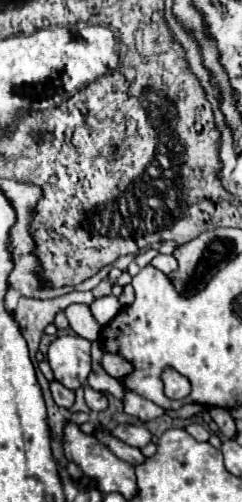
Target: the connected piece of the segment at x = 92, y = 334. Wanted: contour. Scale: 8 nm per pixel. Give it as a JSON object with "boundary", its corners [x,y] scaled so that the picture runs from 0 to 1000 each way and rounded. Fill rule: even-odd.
{"boundary":[[[289,608],[264,624],[273,624],[281,639],[289,639],[289,655],[314,667],[331,667],[331,671],[347,671],[364,679],[397,679],[413,671],[421,651],[388,635],[388,627],[380,627],[364,608]]]}

